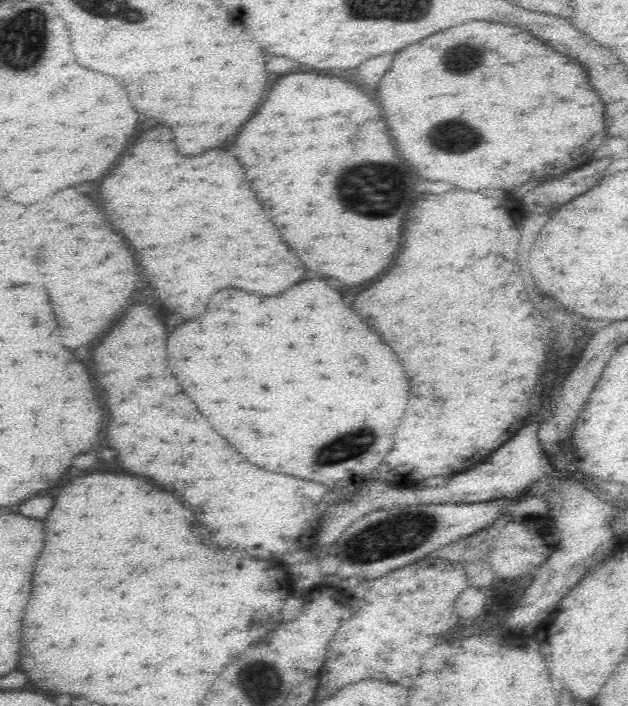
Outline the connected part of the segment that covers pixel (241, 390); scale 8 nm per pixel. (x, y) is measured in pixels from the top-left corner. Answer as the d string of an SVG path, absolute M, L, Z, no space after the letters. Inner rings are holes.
M306 280L304 290L302 282L292 284L290 290L282 290L276 296L248 294L236 288L216 292L210 298L208 310L198 320L190 320L170 334L168 366L214 430L240 454L246 454L244 458L248 462L258 468L264 466L268 472L290 474L314 482L320 482L322 478L316 472L320 468L318 460L322 450L340 436L362 432L370 426L374 432L376 454L382 456L376 456L376 466L364 466L362 474L365 481L370 479L368 476L374 476L374 470L390 450L388 442L394 438L406 412L410 392L402 362L324 280ZM366 336L368 350L372 352L376 344L376 352L382 352L384 366L366 364L366 356L370 356L368 352L362 352Z

